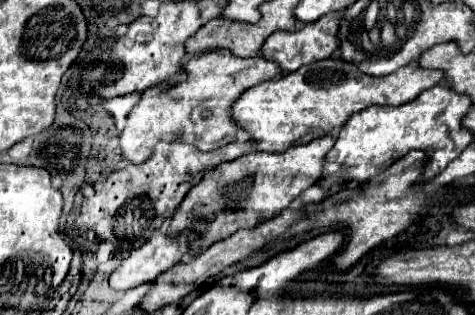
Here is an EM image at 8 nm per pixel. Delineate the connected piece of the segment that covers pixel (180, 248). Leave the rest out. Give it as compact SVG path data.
M158 229L142 245L130 251L122 265L110 275L112 289L132 289L142 283L156 279L160 273L168 271L180 263L182 255L188 251L188 237L180 235L178 239L158 235Z

